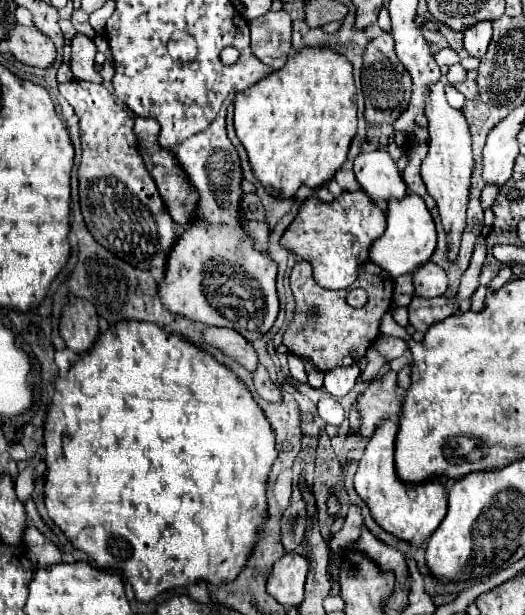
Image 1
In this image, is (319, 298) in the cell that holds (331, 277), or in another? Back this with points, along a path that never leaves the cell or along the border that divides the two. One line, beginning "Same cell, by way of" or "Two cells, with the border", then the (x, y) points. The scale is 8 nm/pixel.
Two cells, with the border (298, 259), (310, 263), (316, 283), (320, 287), (329, 290), (349, 289), (358, 278), (360, 265), (367, 263), (369, 260)

